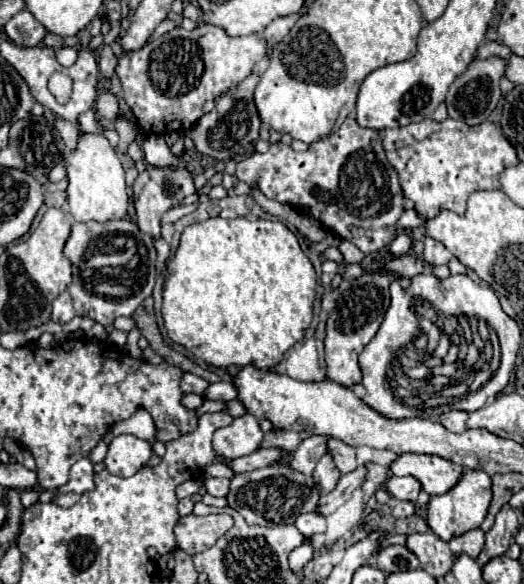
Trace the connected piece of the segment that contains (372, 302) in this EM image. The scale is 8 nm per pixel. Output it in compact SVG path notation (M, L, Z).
M373 271L363 273L355 283L353 291L345 291L343 297L337 301L337 307L333 315L327 321L327 335L325 335L325 365L327 365L327 377L343 387L349 387L353 383L361 381L361 367L359 367L359 353L363 347L375 337L377 329L383 323L383 317L391 305L391 293L389 285L393 281L399 281L403 289L411 285L409 277L397 275L393 271Z

